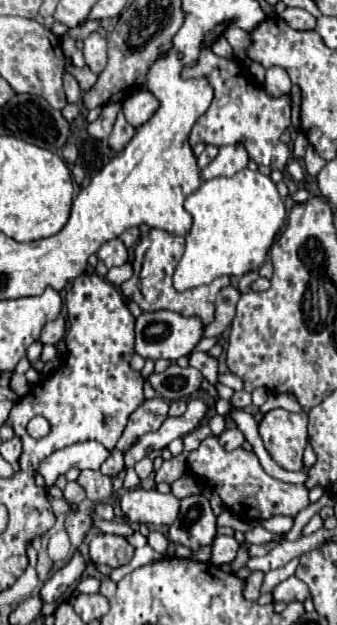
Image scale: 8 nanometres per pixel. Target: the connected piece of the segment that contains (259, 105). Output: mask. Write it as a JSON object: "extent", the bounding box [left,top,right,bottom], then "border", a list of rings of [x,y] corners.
{"extent":[184,50,290,170],"border":[[[204,50],[200,54],[200,62],[196,68],[184,70],[184,78],[188,76],[208,76],[212,88],[214,88],[214,102],[208,108],[206,114],[198,118],[198,122],[192,128],[190,144],[214,144],[214,146],[226,146],[226,144],[244,144],[250,158],[256,164],[270,166],[272,170],[284,170],[286,160],[290,156],[290,150],[286,144],[280,142],[280,134],[290,128],[290,100],[286,96],[272,100],[266,96],[260,84],[254,84],[246,70],[238,68],[236,60],[218,58],[212,54],[212,50]]]}

